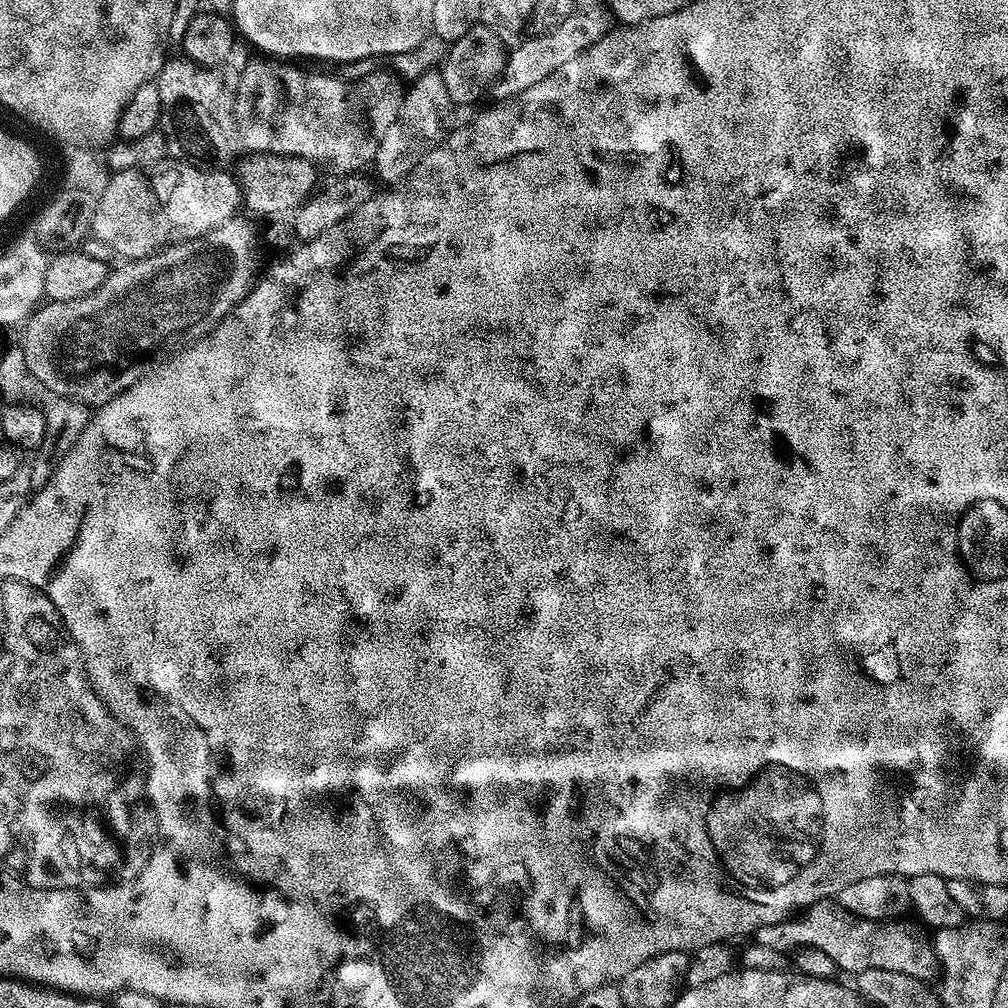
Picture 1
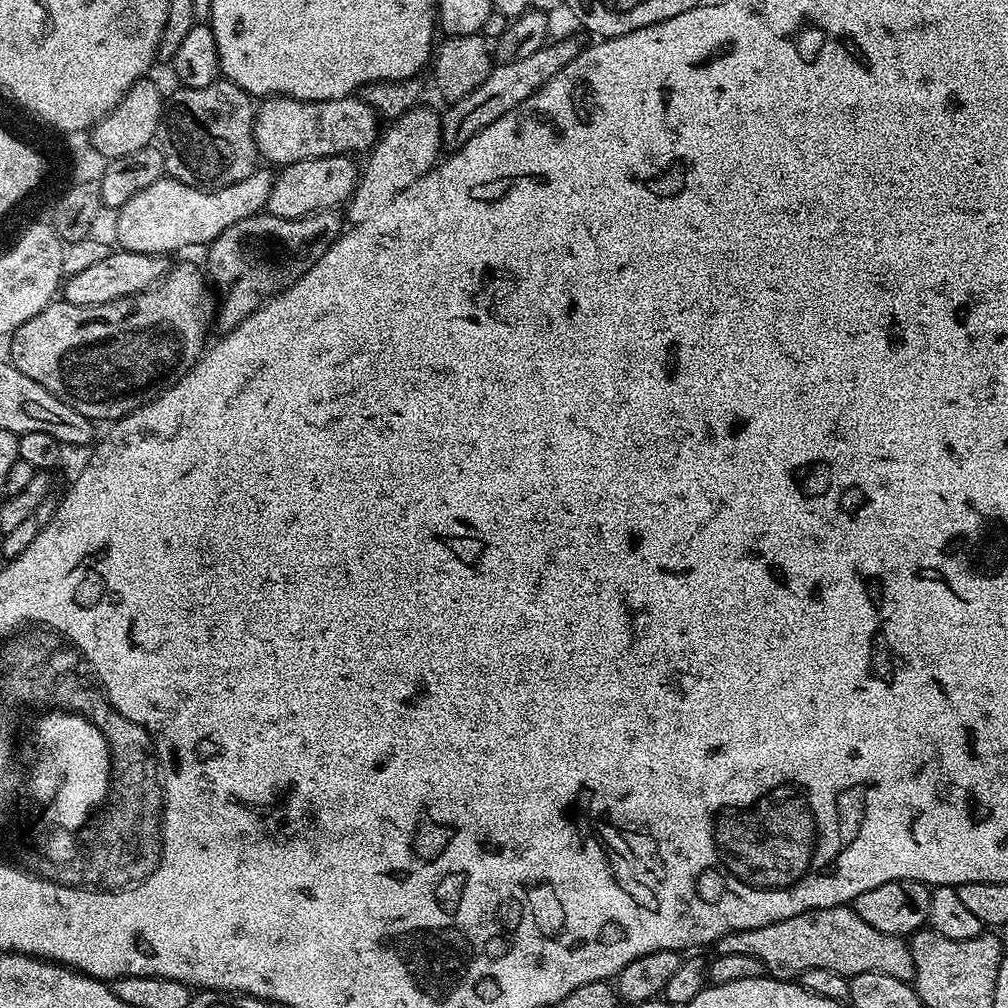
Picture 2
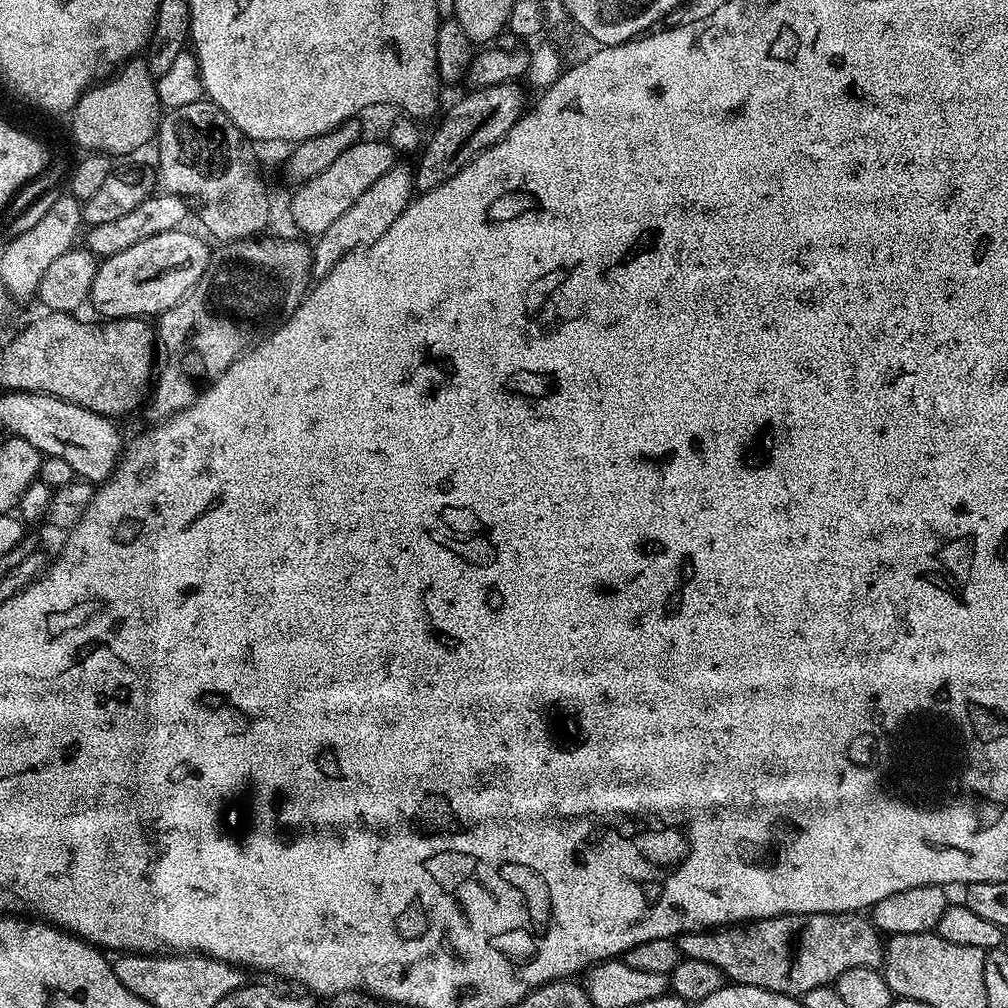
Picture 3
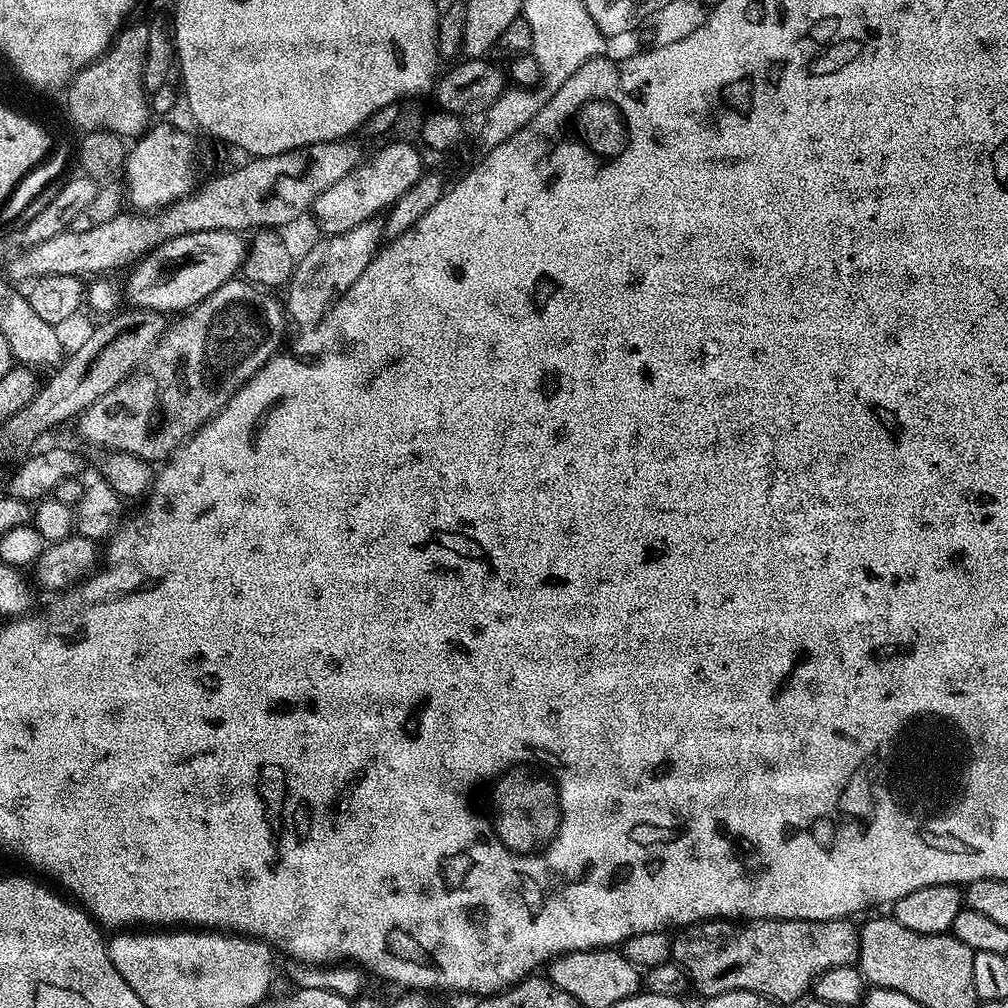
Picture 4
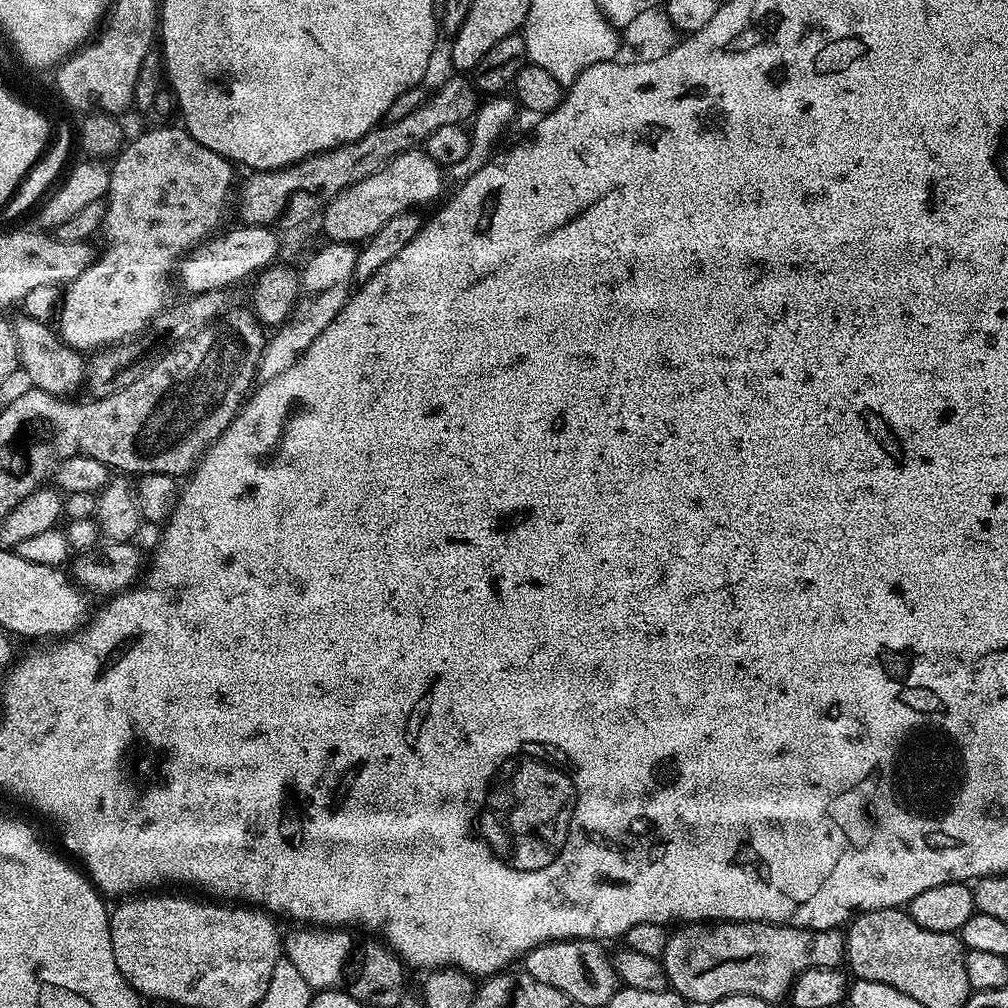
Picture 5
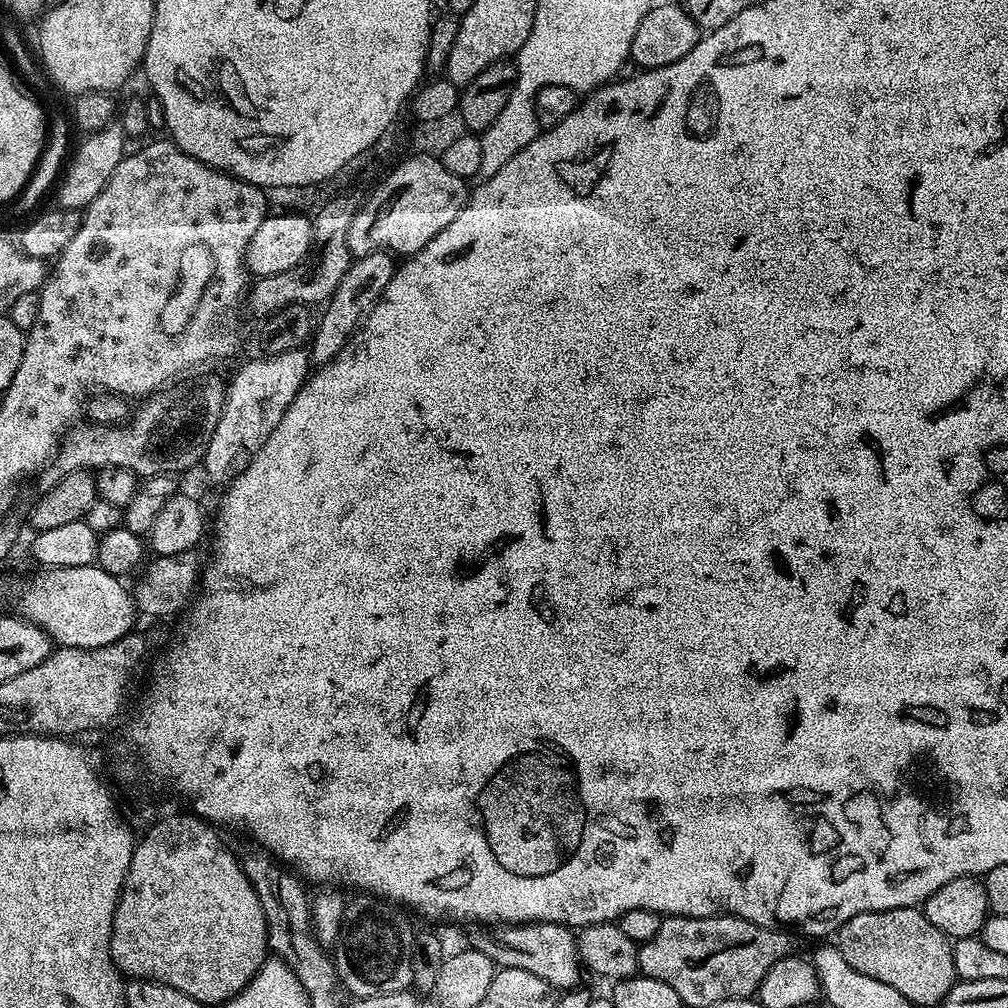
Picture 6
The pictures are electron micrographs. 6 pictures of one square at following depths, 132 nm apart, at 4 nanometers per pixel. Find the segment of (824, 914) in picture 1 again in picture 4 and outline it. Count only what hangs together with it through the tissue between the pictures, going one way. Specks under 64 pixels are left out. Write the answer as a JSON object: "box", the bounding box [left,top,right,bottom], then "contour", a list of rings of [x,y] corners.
{"box":[672,918,860,1006],"contour":[[[723,918],[718,920],[705,920],[699,924],[689,924],[672,936],[672,960],[681,964],[688,972],[691,985],[701,992],[701,997],[717,996],[723,992],[756,992],[759,996],[766,996],[770,1000],[779,1000],[781,1005],[788,1006],[791,1000],[805,999],[804,991],[811,989],[826,970],[834,970],[838,966],[855,965],[860,954],[860,933],[857,925],[852,925],[851,919],[842,920],[750,920],[736,923]]]}

